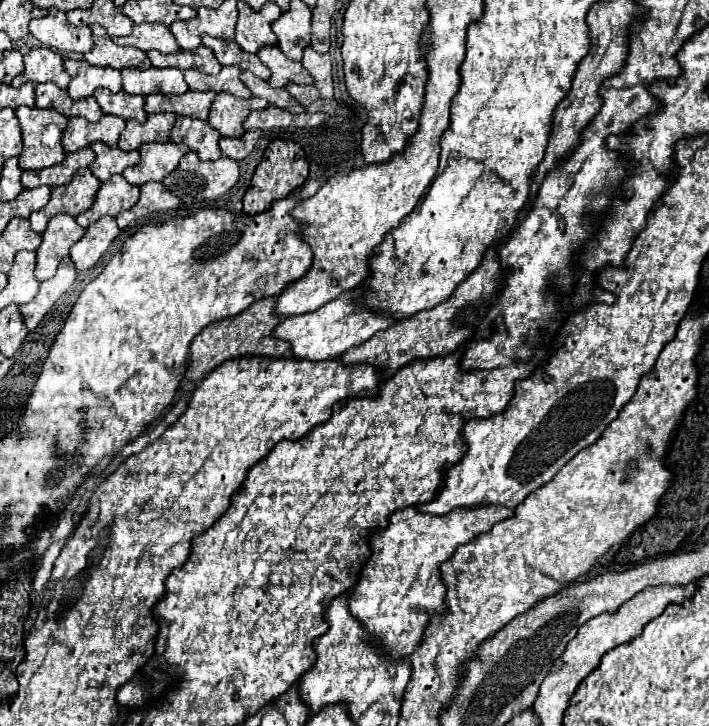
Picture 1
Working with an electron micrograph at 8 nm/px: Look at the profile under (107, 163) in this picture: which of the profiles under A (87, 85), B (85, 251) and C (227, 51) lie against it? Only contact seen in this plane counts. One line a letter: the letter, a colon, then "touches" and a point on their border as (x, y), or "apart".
A: apart
B: apart
C: apart

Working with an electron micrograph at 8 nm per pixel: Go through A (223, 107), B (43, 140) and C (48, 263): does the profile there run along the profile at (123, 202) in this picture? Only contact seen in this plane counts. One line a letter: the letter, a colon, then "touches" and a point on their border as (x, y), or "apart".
A: apart
B: apart
C: touches (78, 223)

